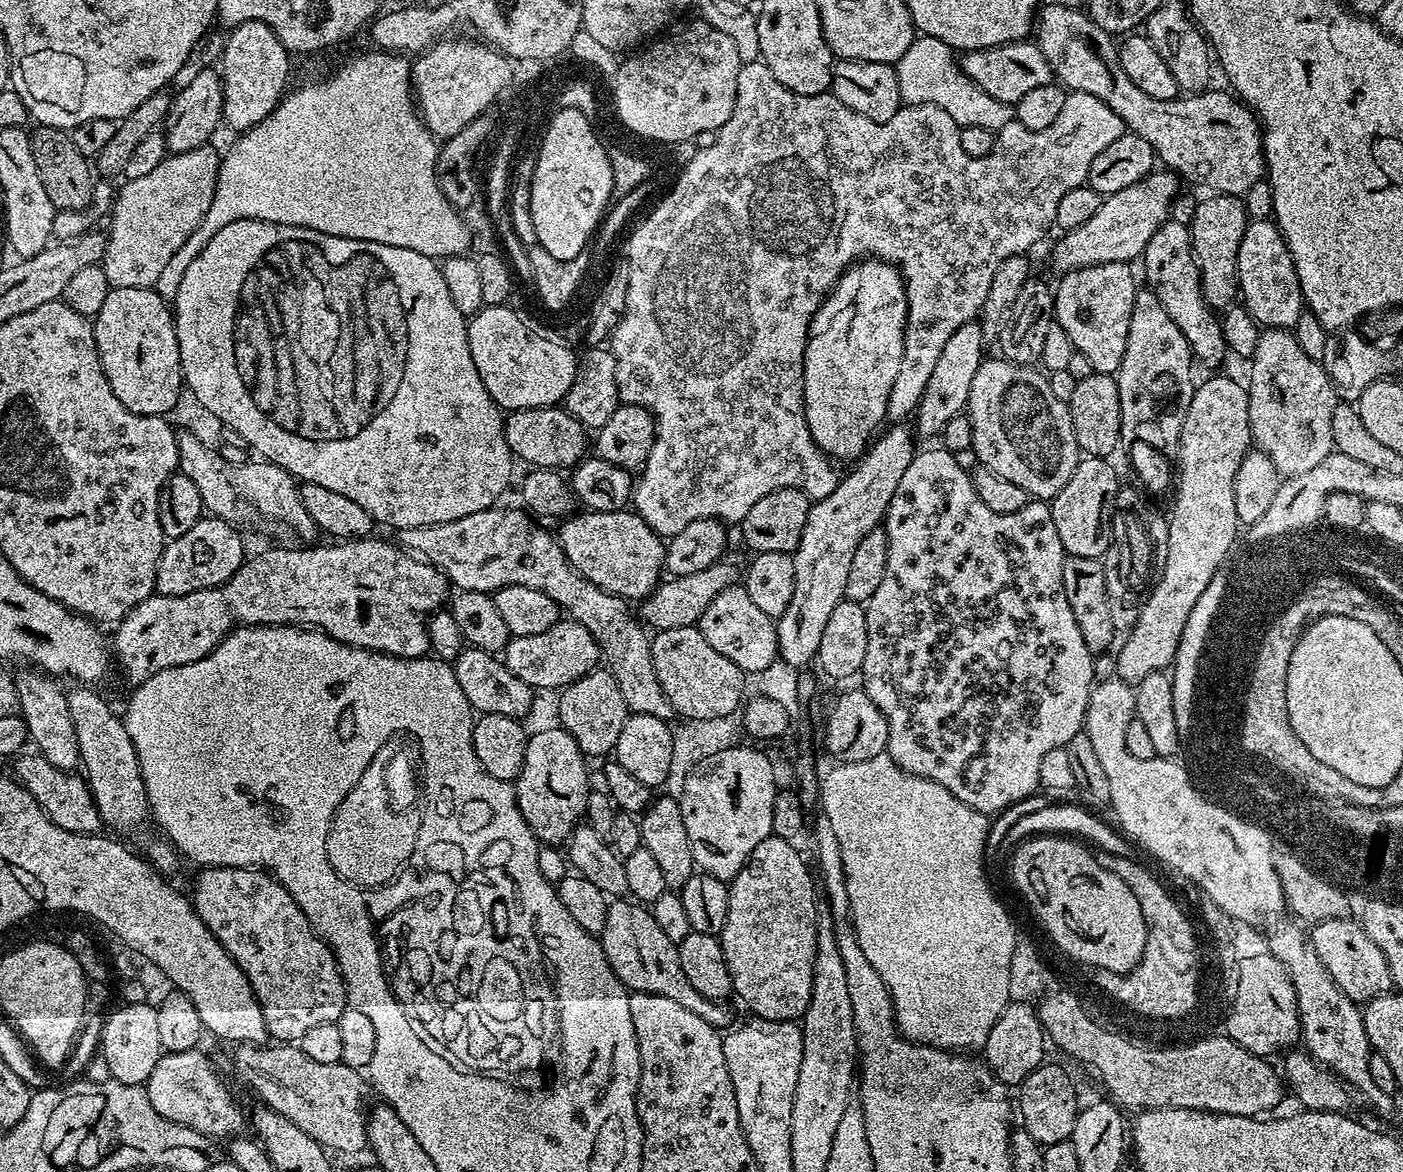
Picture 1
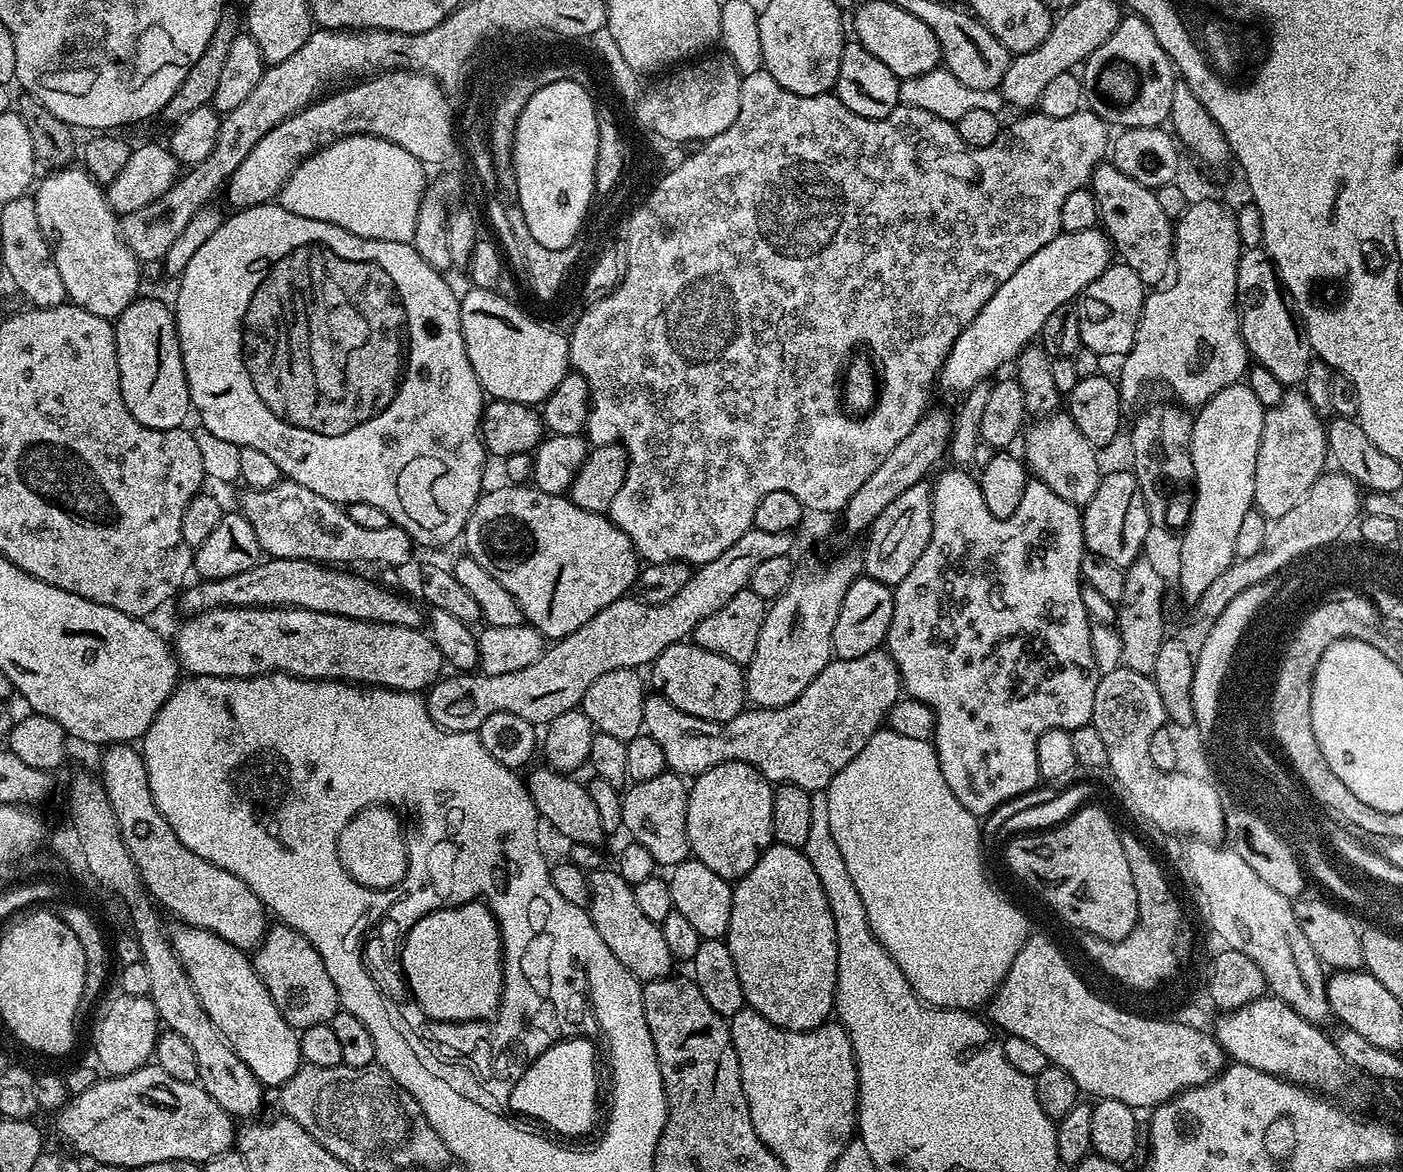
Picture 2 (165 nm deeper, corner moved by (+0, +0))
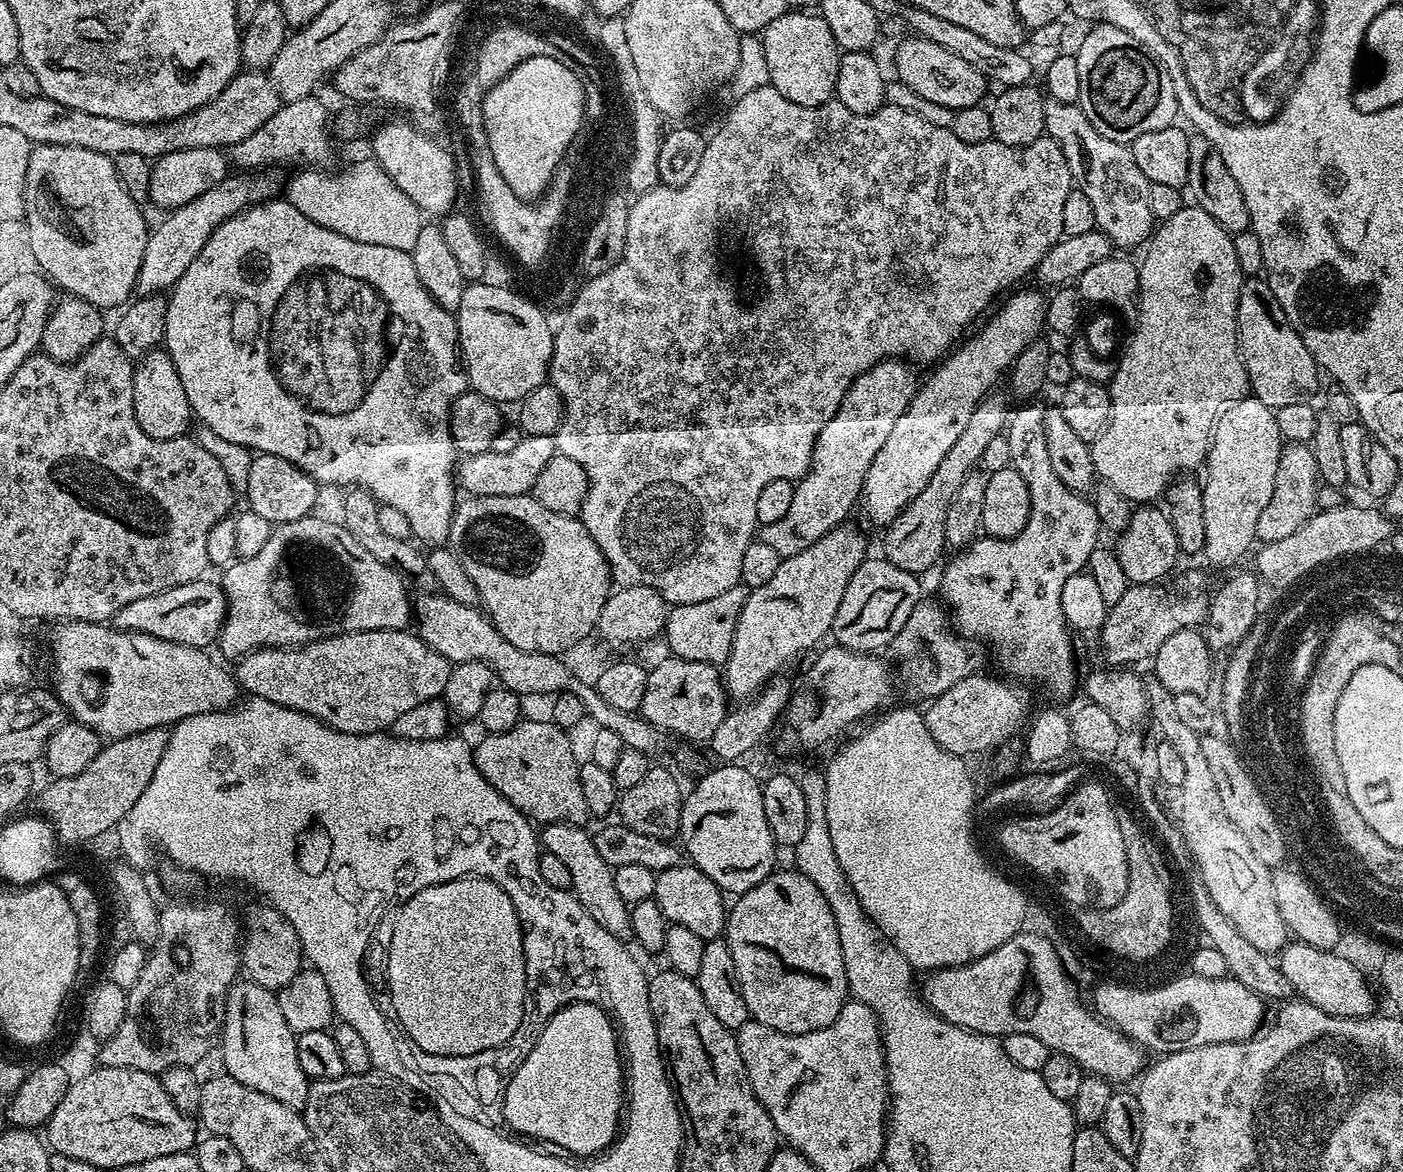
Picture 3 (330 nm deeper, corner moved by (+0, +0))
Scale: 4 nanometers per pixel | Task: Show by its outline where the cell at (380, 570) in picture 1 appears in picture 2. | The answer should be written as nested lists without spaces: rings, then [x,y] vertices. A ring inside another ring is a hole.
[[[211,608],[205,612],[199,612],[197,616],[187,617],[183,622],[185,624],[176,632],[174,651],[181,669],[189,677],[233,676],[234,678],[246,678],[247,676],[266,676],[274,672],[286,672],[290,676],[297,676],[303,680],[343,680],[357,686],[389,688],[395,692],[420,694],[441,679],[442,673],[446,668],[444,655],[441,654],[438,646],[432,641],[431,635],[425,634],[423,631],[414,628],[398,628],[391,624],[371,624],[368,620],[351,620],[338,614],[322,614],[305,608]]]

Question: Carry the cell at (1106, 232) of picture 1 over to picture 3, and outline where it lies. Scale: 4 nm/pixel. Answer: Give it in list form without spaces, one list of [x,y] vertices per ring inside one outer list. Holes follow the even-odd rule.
[[[1032,288],[1026,289],[1025,292],[1014,293],[996,313],[993,311],[983,321],[983,323],[985,322],[984,329],[973,340],[966,341],[949,360],[941,359],[935,365],[935,367],[937,366],[936,373],[925,384],[923,381],[917,387],[908,408],[902,414],[902,418],[898,418],[898,422],[894,422],[894,430],[890,430],[890,435],[886,437],[886,443],[883,444],[882,450],[878,450],[878,454],[874,454],[874,462],[870,462],[870,470],[864,479],[862,508],[864,504],[865,514],[874,523],[881,524],[881,526],[892,524],[894,518],[898,518],[898,514],[902,514],[904,507],[914,498],[918,498],[918,494],[922,494],[926,482],[930,482],[930,478],[934,478],[934,470],[938,470],[942,458],[946,458],[950,446],[954,446],[954,442],[958,442],[958,437],[962,435],[962,430],[966,430],[966,426],[970,422],[970,414],[974,414],[978,402],[982,402],[982,398],[993,391],[1000,375],[1003,372],[1005,375],[1005,372],[1011,369],[1018,354],[1022,354],[1022,350],[1027,344],[1031,344],[1041,335],[1040,328],[1042,332],[1045,327],[1045,303],[1045,293],[1035,292]]]

